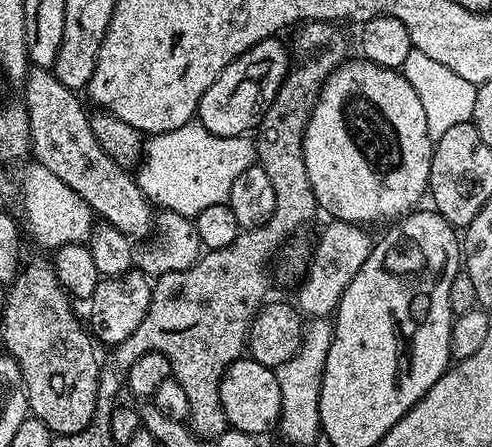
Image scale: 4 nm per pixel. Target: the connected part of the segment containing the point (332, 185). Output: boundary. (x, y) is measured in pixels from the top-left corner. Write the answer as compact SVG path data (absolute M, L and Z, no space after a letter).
M347 60L335 68L328 76L328 80L322 85L322 91L318 93L318 99L314 105L314 111L304 132L304 168L308 170L308 180L312 184L312 192L316 196L319 207L330 213L331 219L340 222L356 222L359 224L371 224L370 222L393 223L395 220L411 213L419 205L421 198L425 199L430 185L430 165L434 155L434 142L428 132L428 120L424 120L424 108L420 105L420 96L416 96L416 88L408 84L406 77L398 70L389 70L378 66L374 62L365 60Z

